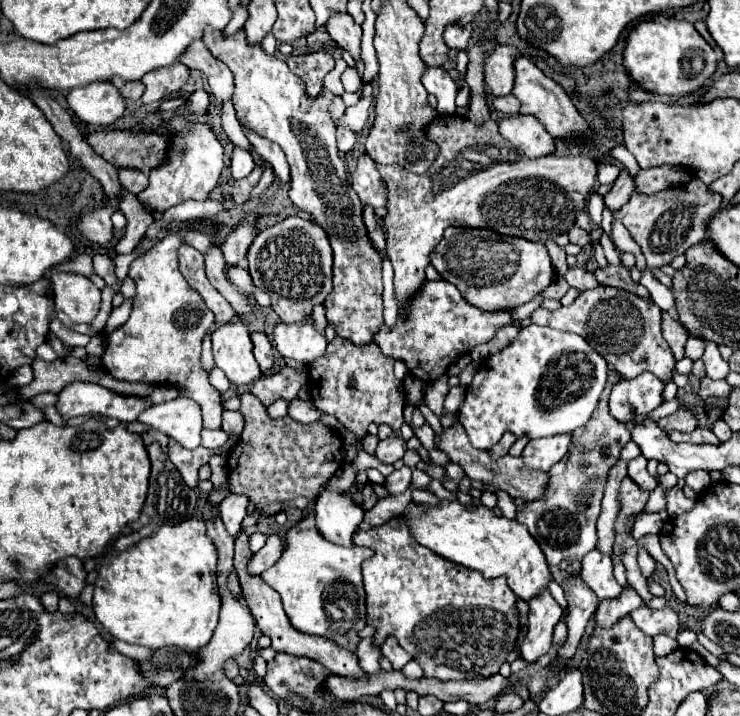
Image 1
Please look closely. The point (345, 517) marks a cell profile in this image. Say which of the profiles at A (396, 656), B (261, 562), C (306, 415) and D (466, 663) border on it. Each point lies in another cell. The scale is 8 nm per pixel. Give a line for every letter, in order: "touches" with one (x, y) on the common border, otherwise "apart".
A: apart
B: apart
C: apart
D: touches (352, 537)

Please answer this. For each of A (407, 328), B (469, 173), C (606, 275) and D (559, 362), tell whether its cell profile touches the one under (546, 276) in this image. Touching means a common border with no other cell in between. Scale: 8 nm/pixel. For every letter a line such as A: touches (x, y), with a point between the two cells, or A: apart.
A: touches (472, 303)
B: touches (492, 231)
C: apart
D: apart

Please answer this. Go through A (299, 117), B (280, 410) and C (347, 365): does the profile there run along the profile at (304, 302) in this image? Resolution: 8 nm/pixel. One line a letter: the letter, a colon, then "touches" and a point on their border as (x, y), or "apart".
A: touches (331, 250)
B: apart
C: apart

